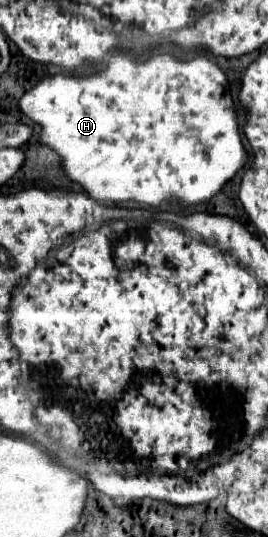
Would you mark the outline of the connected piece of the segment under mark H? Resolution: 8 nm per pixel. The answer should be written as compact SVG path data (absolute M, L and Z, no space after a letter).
M115 55L109 61L107 69L101 69L101 71L97 71L93 75L83 75L83 77L53 75L53 77L41 79L33 89L29 89L21 97L19 107L29 119L33 119L35 123L39 123L43 127L39 139L61 155L65 175L71 181L79 183L95 201L99 201L99 203L115 203L115 205L127 203L127 201L137 201L143 207L161 207L161 205L183 207L183 205L197 205L201 201L211 199L245 165L247 153L245 153L243 143L241 143L237 117L235 117L235 105L231 101L231 95L227 93L227 85L229 85L227 83L227 75L215 63L211 63L205 55L197 55L191 61L179 61L179 59L171 57L171 55L153 55L147 61L133 61L127 55Z

